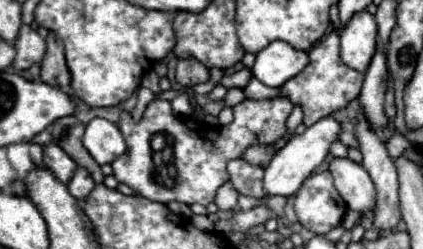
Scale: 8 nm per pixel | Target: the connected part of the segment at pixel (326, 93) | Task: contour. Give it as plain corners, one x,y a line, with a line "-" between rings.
341,29
331,31
327,37
323,37
311,51
309,59
311,63
293,79
283,83
279,87
279,97
289,99
293,105
299,105
303,109
303,123
311,127
319,119
331,115
333,111
345,107
349,101
359,97
361,85
363,85
363,75
351,67
347,67
341,57
339,57
339,37

